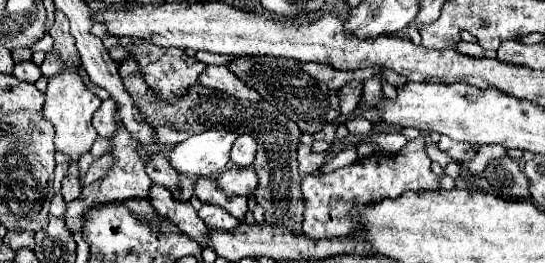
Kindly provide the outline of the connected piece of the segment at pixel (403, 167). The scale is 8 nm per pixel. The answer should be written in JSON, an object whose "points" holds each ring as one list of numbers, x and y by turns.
{"points":[[417,136,409,140,397,154,371,154,357,162,343,166,331,174,309,174,301,182,303,192,303,232,313,240,347,236,361,226,351,218,351,208,377,204,385,198,399,198,403,192,413,190,439,190,439,176,431,172,431,158,425,152,425,138]]}

